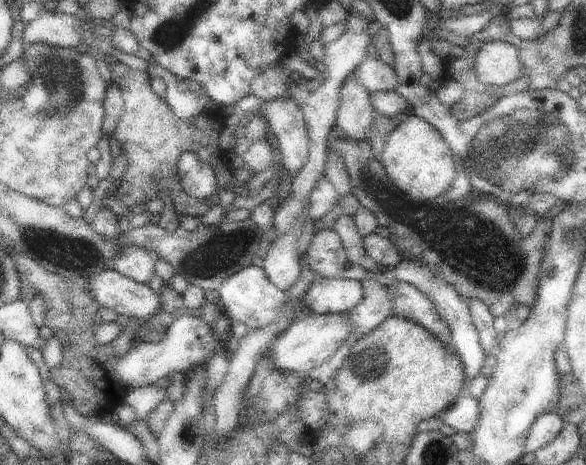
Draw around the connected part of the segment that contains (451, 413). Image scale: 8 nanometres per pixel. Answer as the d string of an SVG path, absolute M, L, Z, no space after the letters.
M465 392L438 418L458 433L472 433L479 422L479 416L481 410L478 399Z

